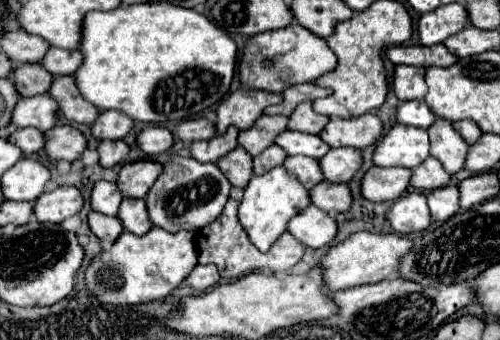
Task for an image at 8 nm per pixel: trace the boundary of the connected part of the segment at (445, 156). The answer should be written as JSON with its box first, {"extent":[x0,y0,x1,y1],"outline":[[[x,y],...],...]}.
{"extent":[427,118,467,174],"outline":[[[437,118],[429,128],[427,128],[429,140],[431,140],[431,150],[429,154],[437,158],[443,168],[449,174],[455,174],[463,168],[465,156],[467,156],[467,142],[451,128],[451,122]]]}

